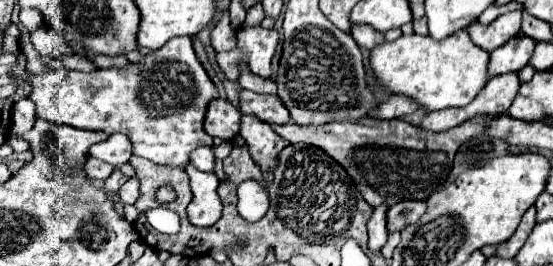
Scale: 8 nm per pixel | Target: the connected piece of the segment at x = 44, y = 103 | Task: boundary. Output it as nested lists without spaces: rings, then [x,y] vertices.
[[[181,36],[169,40],[163,48],[149,52],[143,56],[141,62],[129,64],[125,68],[97,68],[93,72],[79,72],[79,70],[47,70],[43,74],[27,74],[27,84],[31,86],[29,98],[35,102],[35,114],[37,118],[49,120],[53,124],[63,124],[63,126],[73,126],[81,130],[93,130],[93,132],[105,132],[107,136],[121,132],[137,132],[131,134],[133,150],[135,154],[155,162],[155,164],[167,164],[167,166],[187,166],[189,164],[189,154],[199,148],[199,146],[211,146],[213,140],[203,128],[205,112],[209,102],[219,98],[217,88],[209,80],[207,72],[199,64],[191,38]]]

